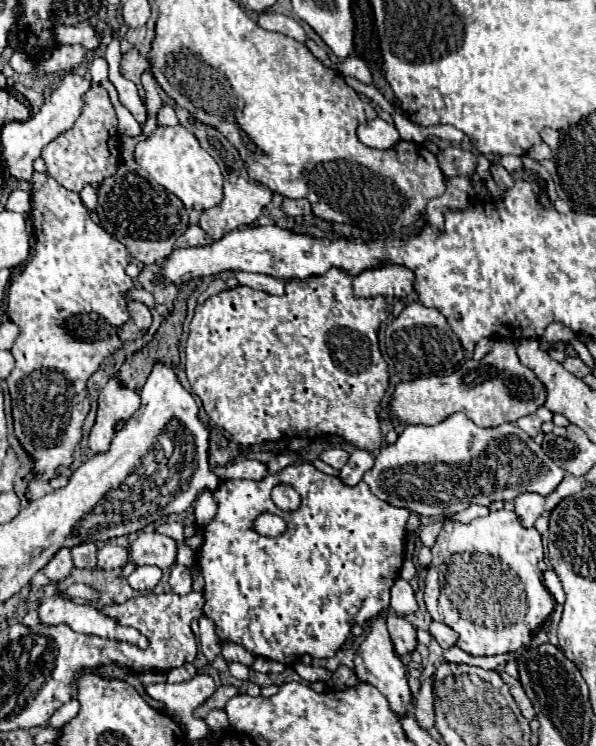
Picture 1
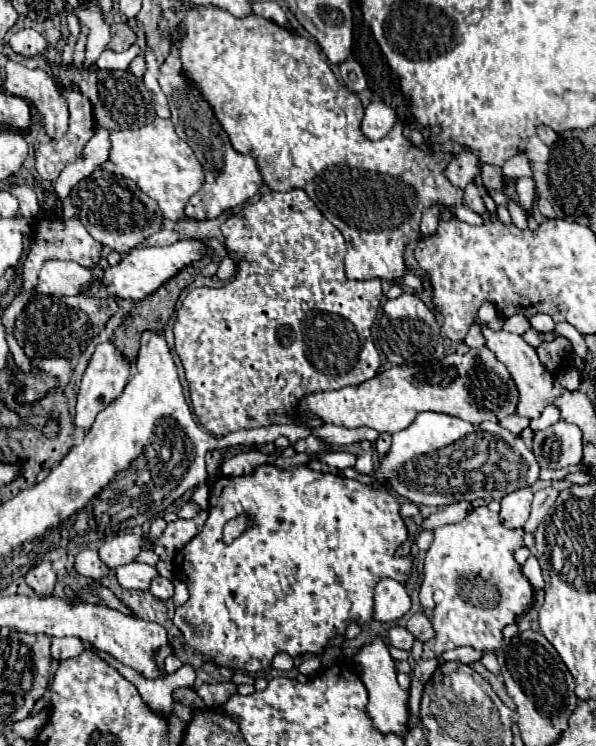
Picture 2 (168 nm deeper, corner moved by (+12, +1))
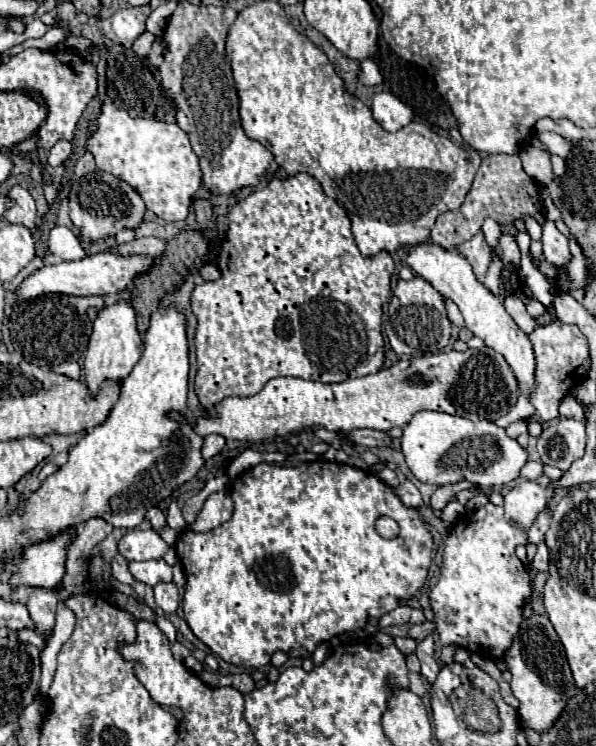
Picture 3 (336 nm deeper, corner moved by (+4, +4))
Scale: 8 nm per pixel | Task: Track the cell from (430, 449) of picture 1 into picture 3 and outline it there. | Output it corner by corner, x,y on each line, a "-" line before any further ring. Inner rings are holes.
416,412
402,434
402,454
410,472
424,484
448,486
470,482
478,488
504,486
520,478
522,466
528,462
528,452
510,438
504,428
490,420
472,422
446,412

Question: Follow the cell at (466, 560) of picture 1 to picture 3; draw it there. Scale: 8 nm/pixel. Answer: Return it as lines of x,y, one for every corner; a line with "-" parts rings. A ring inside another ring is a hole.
488,502
486,506
478,508
476,512
464,514
448,534
442,552
442,566
440,578
436,586
430,590
430,606
434,612
436,630
440,634
442,646
460,646
468,652
482,654
484,658
498,660
512,644
512,638
520,630
522,622
522,608
532,594
532,580
526,566
516,556
516,546
528,544
528,536
524,530
512,526
504,518
504,508

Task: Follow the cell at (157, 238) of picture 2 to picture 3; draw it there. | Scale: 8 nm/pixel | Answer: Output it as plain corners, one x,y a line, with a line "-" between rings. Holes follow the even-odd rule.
154,236
136,238
128,244
112,248
112,252
118,252
118,254
148,254
148,256
160,256
164,250
166,250
166,240
154,238

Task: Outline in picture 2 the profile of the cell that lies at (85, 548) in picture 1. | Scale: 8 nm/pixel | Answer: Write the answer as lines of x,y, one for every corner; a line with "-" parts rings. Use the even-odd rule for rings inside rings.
84,549
76,555
76,571
80,575
92,577
96,581
110,575
108,565
104,565
104,561
100,561
100,557
98,557
98,551
92,551
92,549

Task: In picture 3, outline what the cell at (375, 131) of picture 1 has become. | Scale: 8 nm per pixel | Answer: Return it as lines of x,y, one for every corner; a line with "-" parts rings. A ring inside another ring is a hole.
380,92
374,96
372,114
376,122
388,132
396,132
412,120
412,110
390,92

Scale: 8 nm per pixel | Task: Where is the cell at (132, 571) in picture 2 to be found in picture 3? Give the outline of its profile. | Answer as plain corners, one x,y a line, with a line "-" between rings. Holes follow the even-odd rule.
162,558
146,562
130,562
128,566
132,576
148,586
156,586
158,582
172,582
172,568

